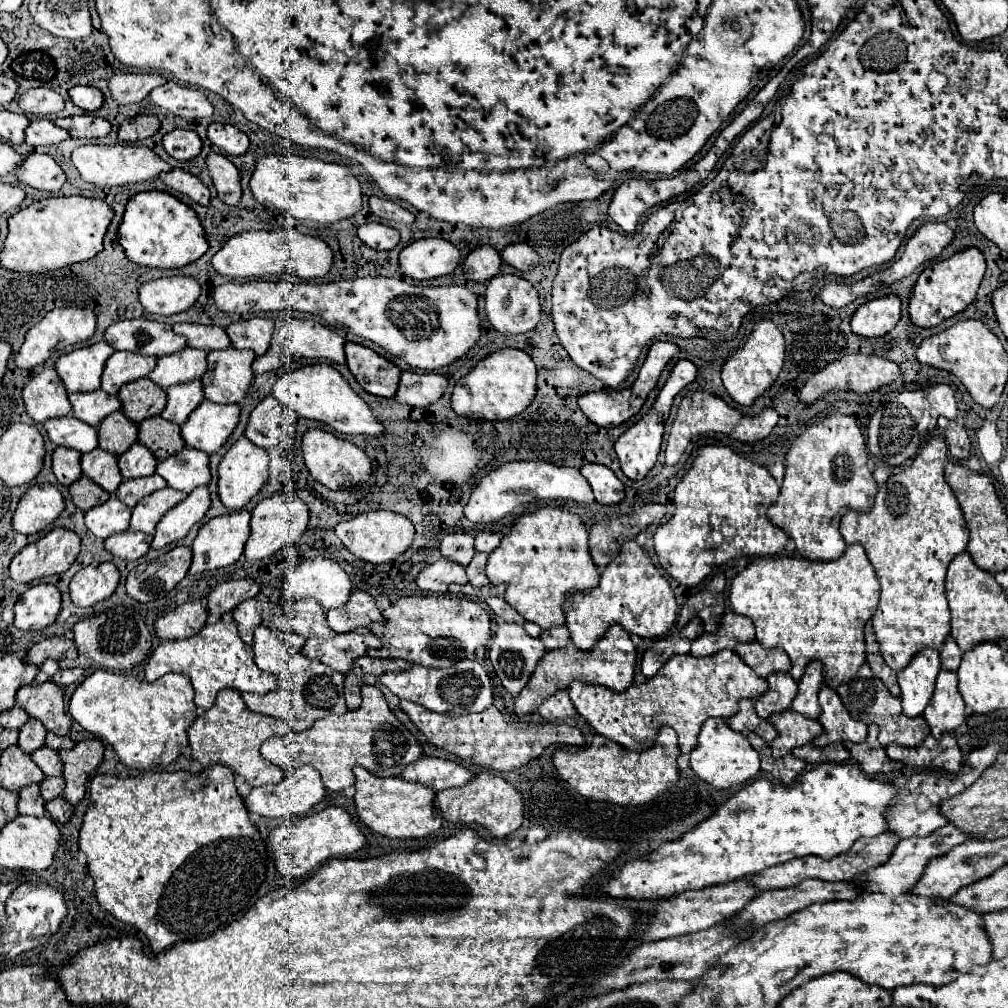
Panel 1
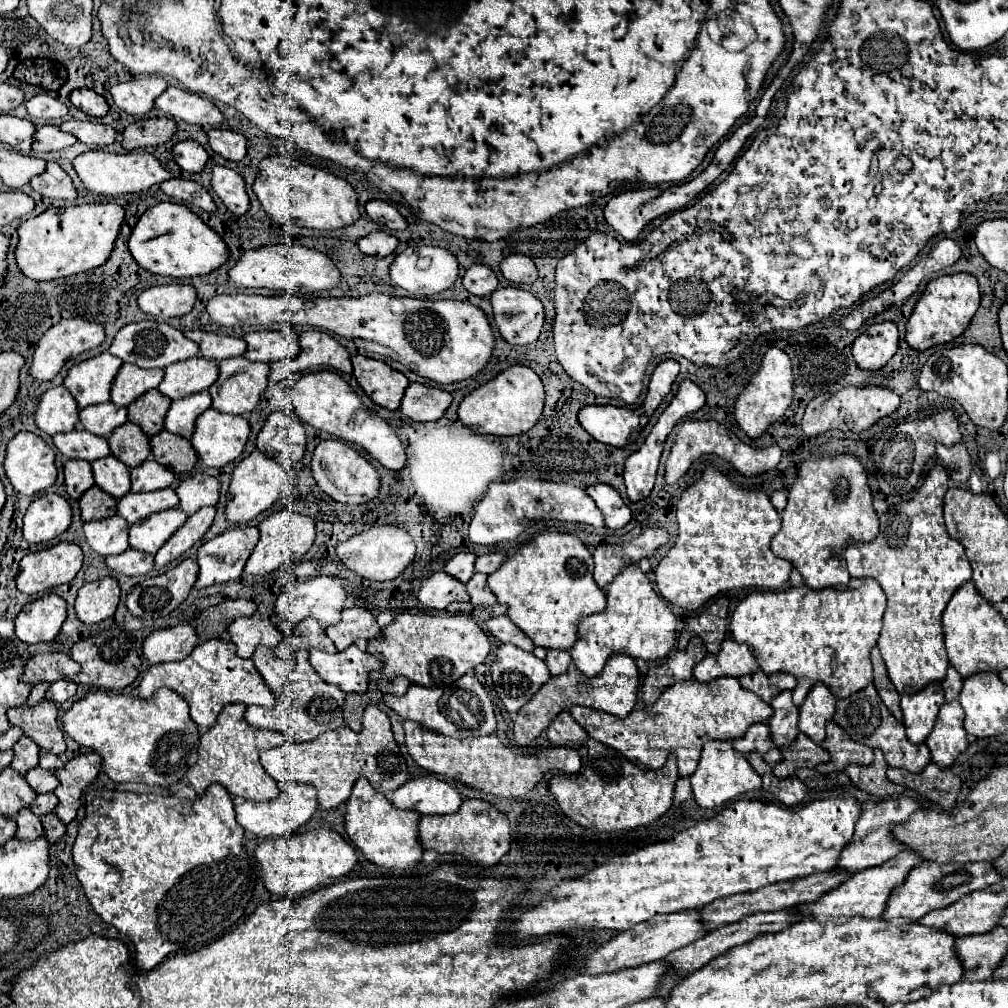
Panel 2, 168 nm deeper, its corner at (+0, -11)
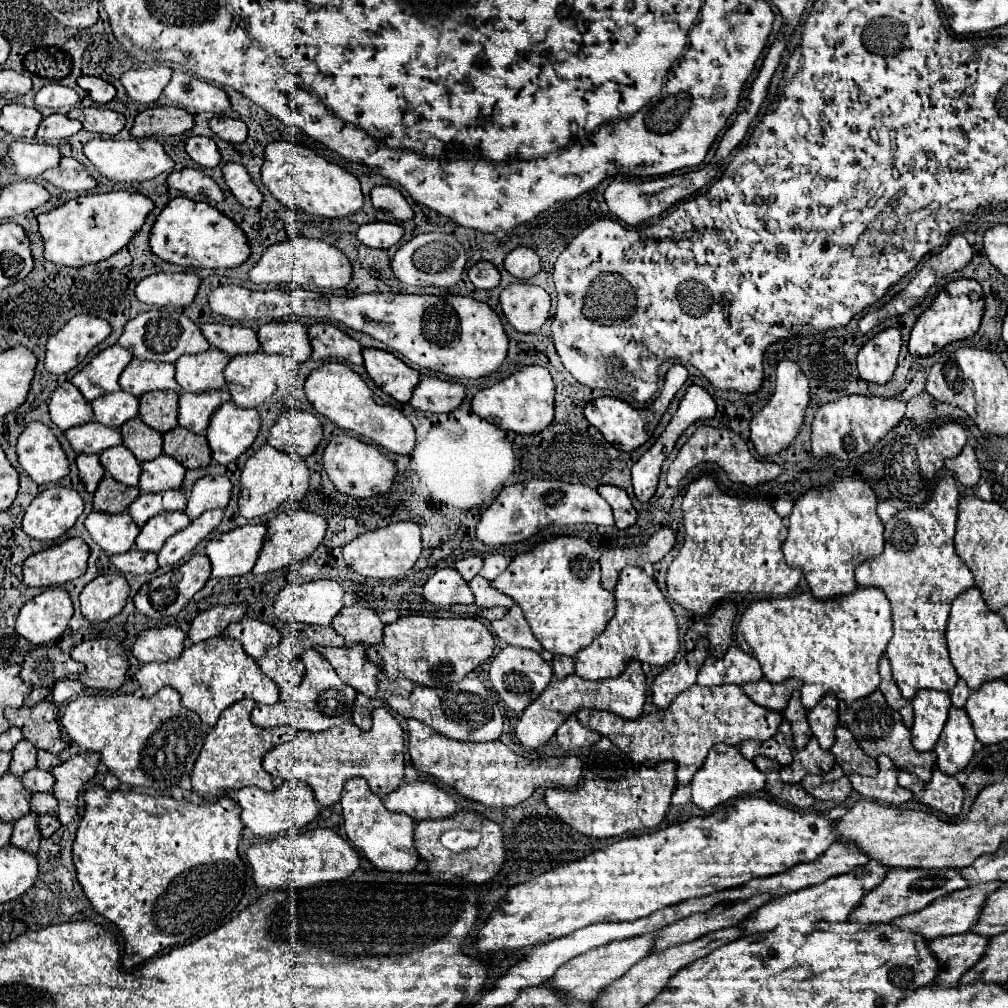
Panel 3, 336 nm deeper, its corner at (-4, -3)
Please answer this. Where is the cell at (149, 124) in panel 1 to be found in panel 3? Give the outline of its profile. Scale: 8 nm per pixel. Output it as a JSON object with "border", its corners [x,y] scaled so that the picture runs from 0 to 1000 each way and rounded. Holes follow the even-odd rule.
{"border":[[[149,106],[141,110],[131,126],[131,136],[179,134],[192,126],[192,116],[179,106]]]}

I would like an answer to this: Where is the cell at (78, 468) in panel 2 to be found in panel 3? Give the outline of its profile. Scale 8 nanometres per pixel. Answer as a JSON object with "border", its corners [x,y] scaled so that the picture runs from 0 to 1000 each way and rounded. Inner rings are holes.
{"border":[[[77,451],[75,459],[77,459],[79,475],[85,481],[85,487],[93,489],[95,483],[97,483],[97,479],[99,479],[99,475],[105,469],[103,463],[101,463],[101,459],[99,459],[99,455],[97,455],[97,451]]]}

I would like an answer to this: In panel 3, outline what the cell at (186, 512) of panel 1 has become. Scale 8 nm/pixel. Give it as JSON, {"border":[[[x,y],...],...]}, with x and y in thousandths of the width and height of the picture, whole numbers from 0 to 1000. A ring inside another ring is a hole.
{"border":[[[210,505],[204,507],[202,511],[198,511],[196,515],[192,515],[183,527],[177,527],[175,531],[171,531],[167,535],[167,539],[163,539],[163,543],[157,549],[157,561],[159,563],[167,563],[177,559],[185,549],[188,549],[212,523],[216,523],[216,519],[220,517],[222,507],[218,505]]]}

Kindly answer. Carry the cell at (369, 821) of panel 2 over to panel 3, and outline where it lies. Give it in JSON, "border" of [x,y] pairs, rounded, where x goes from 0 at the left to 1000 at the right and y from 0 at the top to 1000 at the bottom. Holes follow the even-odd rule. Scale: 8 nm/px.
{"border":[[[351,771],[345,773],[345,777],[341,777],[337,799],[345,834],[353,842],[357,842],[373,862],[401,866],[409,864],[415,858],[417,852],[411,842],[411,813],[405,813],[403,809],[387,809],[379,793],[373,787],[369,787],[367,781],[363,781],[361,773]]]}

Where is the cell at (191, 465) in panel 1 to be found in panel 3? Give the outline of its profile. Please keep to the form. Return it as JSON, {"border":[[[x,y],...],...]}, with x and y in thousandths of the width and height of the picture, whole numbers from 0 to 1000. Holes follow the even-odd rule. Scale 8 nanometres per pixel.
{"border":[[[204,471],[192,479],[187,495],[185,511],[188,515],[194,515],[206,505],[224,505],[228,497],[228,489],[230,489],[230,479],[226,473]]]}

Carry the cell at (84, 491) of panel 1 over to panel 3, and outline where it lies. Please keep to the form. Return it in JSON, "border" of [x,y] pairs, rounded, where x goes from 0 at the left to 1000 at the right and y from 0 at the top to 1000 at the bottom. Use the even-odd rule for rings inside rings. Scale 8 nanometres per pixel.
{"border":[[[105,471],[93,489],[93,505],[105,509],[123,509],[137,491],[137,483],[125,483]]]}

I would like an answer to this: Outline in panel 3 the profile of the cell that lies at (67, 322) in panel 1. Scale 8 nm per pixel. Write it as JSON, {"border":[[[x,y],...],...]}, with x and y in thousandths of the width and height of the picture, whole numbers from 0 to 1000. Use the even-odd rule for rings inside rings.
{"border":[[[79,313],[71,314],[46,342],[46,366],[54,372],[67,370],[73,366],[97,340],[109,332],[111,324],[107,318]]]}

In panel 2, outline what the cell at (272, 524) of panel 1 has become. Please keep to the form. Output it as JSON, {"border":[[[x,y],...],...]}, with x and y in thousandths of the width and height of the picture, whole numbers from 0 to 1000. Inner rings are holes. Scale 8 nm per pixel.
{"border":[[[280,505],[276,509],[262,513],[256,521],[256,527],[258,527],[258,537],[252,543],[252,547],[244,559],[244,564],[242,564],[246,570],[264,570],[264,568],[272,566],[274,563],[280,563],[288,557],[296,557],[304,551],[304,547],[312,539],[312,515],[286,507],[286,505]]]}

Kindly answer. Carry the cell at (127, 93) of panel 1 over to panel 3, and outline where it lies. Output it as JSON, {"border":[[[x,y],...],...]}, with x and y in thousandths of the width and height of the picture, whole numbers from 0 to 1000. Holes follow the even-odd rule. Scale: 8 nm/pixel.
{"border":[[[155,64],[155,66],[145,66],[145,68],[129,68],[121,74],[121,84],[125,92],[137,100],[151,104],[157,100],[161,94],[163,86],[169,82],[171,68],[165,64]]]}

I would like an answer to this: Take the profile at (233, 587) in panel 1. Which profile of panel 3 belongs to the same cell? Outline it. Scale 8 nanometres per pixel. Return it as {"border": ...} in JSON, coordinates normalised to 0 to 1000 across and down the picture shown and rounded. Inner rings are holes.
{"border":[[[214,600],[198,608],[187,626],[187,638],[198,638],[210,632],[218,632],[228,618],[234,618],[242,612],[242,600]]]}

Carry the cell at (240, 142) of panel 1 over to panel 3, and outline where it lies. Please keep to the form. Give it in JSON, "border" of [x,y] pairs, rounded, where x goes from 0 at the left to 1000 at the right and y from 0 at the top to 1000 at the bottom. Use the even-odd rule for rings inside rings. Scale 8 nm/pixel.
{"border":[[[210,116],[208,118],[208,128],[222,140],[228,142],[240,142],[246,136],[246,126],[238,118],[228,118],[228,116]]]}

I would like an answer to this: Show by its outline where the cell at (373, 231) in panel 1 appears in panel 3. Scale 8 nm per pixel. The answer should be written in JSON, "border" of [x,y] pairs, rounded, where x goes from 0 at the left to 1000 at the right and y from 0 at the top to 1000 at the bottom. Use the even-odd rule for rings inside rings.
{"border":[[[373,219],[373,221],[363,221],[353,229],[353,235],[357,237],[357,241],[361,241],[363,245],[371,245],[371,247],[383,247],[393,243],[401,233],[401,227],[393,221],[381,221],[381,219]]]}

